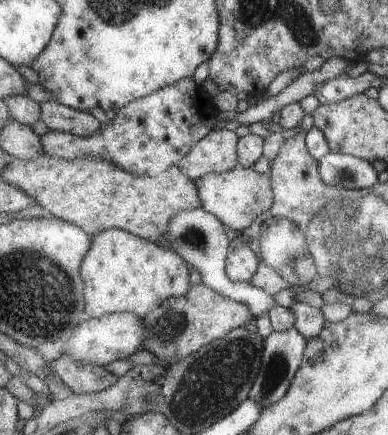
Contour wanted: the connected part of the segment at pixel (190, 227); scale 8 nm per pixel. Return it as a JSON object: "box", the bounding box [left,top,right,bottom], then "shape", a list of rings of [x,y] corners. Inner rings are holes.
{"box":[161,208,276,318],"shape":[[[202,208],[194,210],[183,210],[175,217],[172,217],[171,224],[168,225],[168,232],[165,233],[166,241],[161,245],[176,250],[188,265],[193,265],[199,271],[202,282],[211,289],[217,290],[228,298],[245,303],[251,307],[255,318],[264,315],[276,305],[274,296],[269,295],[265,290],[256,288],[249,283],[234,282],[226,274],[226,259],[229,249],[229,239],[223,227],[222,221],[213,214],[206,212]]]}

